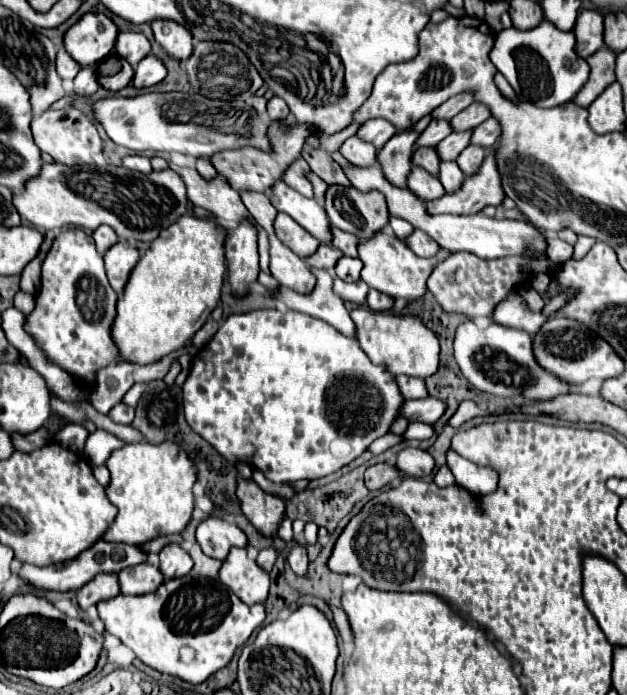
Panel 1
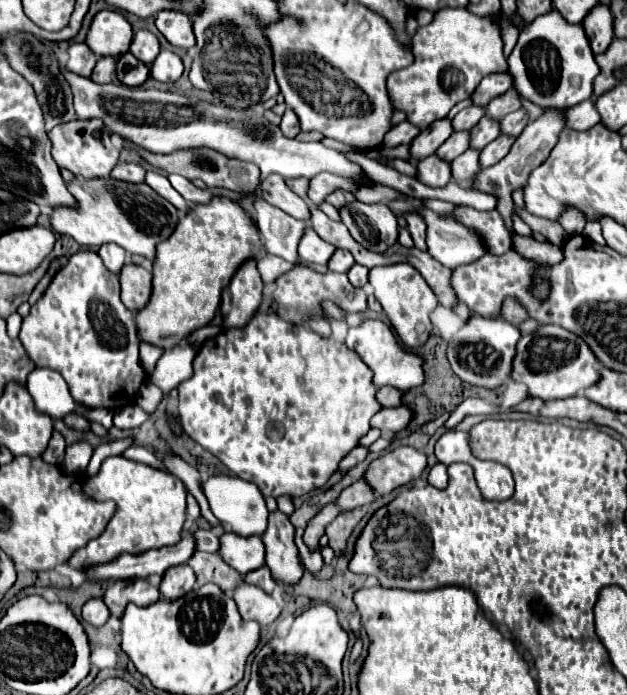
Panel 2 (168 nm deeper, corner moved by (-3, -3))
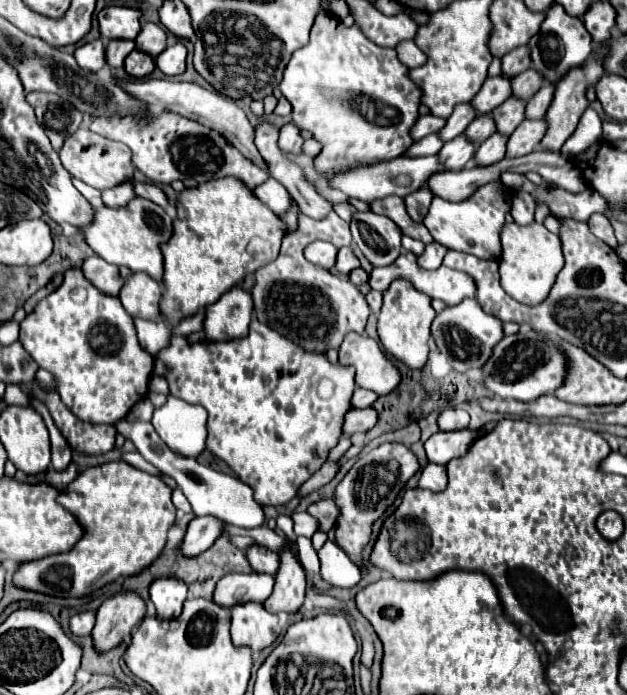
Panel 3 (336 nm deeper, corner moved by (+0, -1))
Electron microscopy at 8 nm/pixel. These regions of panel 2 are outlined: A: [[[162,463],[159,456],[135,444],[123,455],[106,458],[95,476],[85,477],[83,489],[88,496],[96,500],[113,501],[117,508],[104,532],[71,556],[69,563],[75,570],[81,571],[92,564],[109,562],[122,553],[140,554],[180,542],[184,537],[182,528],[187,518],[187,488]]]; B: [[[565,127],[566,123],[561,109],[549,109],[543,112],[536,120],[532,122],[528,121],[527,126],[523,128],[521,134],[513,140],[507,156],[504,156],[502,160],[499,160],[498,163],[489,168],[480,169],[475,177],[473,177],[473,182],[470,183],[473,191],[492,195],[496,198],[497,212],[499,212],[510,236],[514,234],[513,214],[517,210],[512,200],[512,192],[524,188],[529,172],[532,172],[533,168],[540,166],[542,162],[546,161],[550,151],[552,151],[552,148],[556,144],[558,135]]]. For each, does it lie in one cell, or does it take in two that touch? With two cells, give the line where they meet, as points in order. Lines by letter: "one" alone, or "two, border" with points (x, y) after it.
A: two, border (122, 455), (129, 459), (135, 459), (166, 470)
B: one

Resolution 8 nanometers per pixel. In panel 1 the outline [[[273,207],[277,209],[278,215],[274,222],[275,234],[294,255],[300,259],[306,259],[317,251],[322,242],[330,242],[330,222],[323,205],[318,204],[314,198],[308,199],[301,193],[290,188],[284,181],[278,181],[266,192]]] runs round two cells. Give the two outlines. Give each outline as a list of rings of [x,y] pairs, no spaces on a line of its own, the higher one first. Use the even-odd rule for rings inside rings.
[[[278,181],[266,192],[277,212],[289,215],[302,229],[309,231],[318,241],[330,242],[330,222],[323,205],[314,198],[308,199],[290,188],[284,181]]]
[[[278,212],[274,228],[278,239],[289,247],[294,255],[298,255],[300,259],[305,260],[313,255],[322,243],[318,241],[317,237],[313,237],[309,231],[302,229],[301,225],[298,225],[295,220],[285,213]]]

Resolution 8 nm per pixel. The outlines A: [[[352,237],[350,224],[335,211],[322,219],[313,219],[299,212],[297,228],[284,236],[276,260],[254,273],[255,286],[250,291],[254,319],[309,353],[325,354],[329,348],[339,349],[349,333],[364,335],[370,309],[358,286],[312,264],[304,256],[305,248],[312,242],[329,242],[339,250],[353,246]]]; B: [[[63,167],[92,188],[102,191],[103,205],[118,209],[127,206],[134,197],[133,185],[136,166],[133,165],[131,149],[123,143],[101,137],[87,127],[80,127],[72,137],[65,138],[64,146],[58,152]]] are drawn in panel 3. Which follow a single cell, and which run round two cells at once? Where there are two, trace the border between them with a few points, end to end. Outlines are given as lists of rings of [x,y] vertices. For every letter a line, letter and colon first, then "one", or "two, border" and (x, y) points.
A: one
B: two, border (132, 182), (130, 180), (125, 181), (122, 184), (102, 191)

